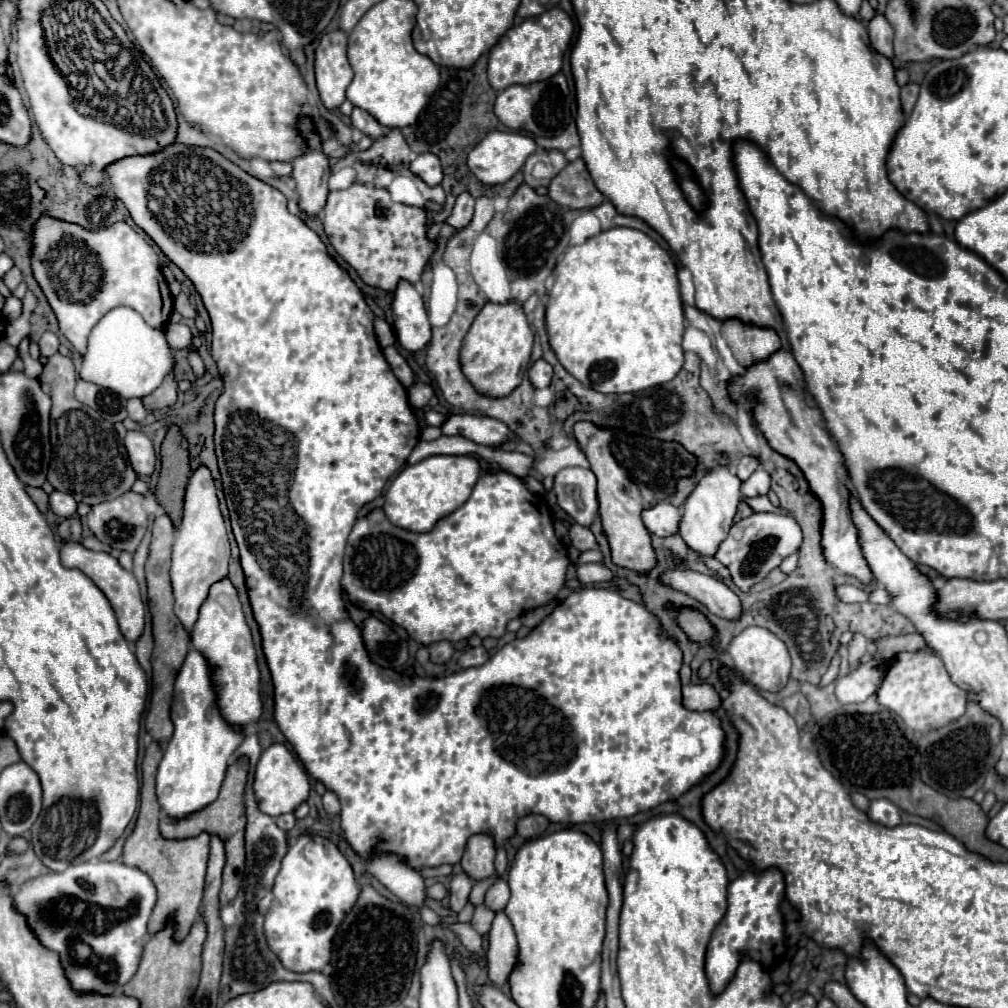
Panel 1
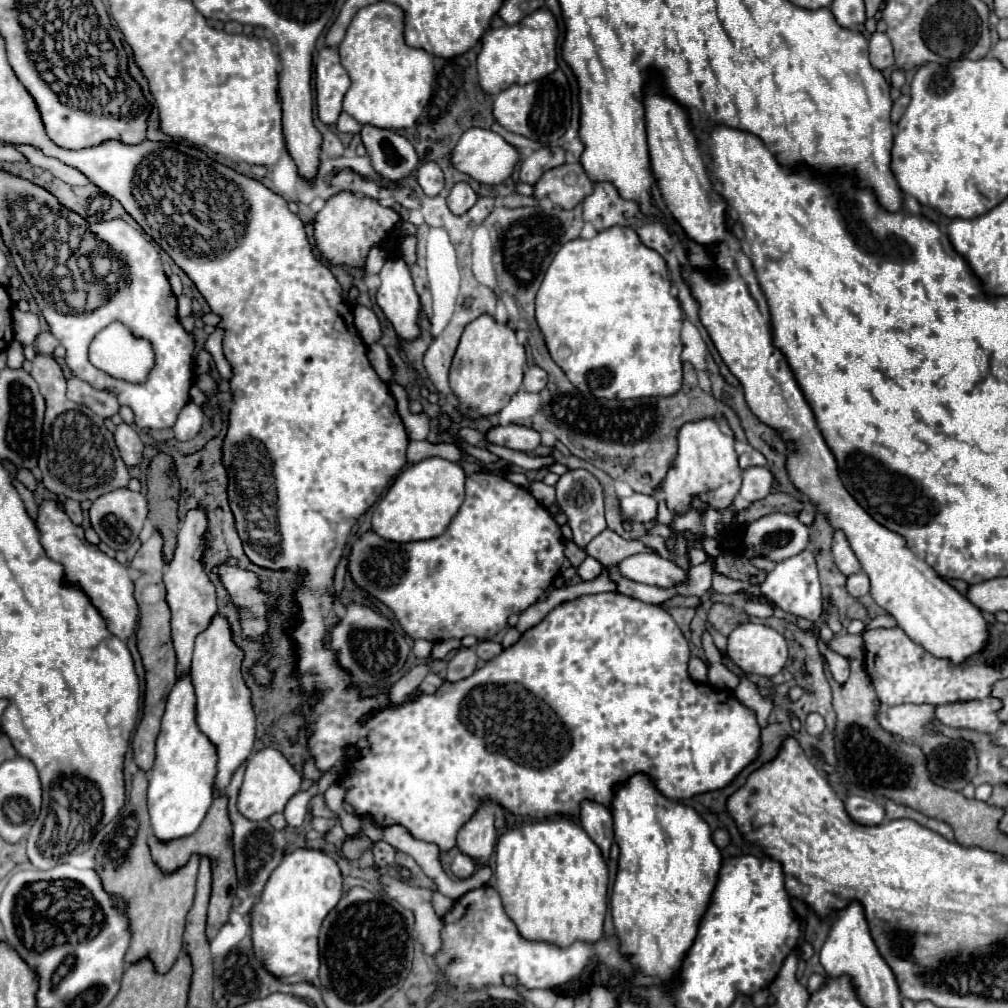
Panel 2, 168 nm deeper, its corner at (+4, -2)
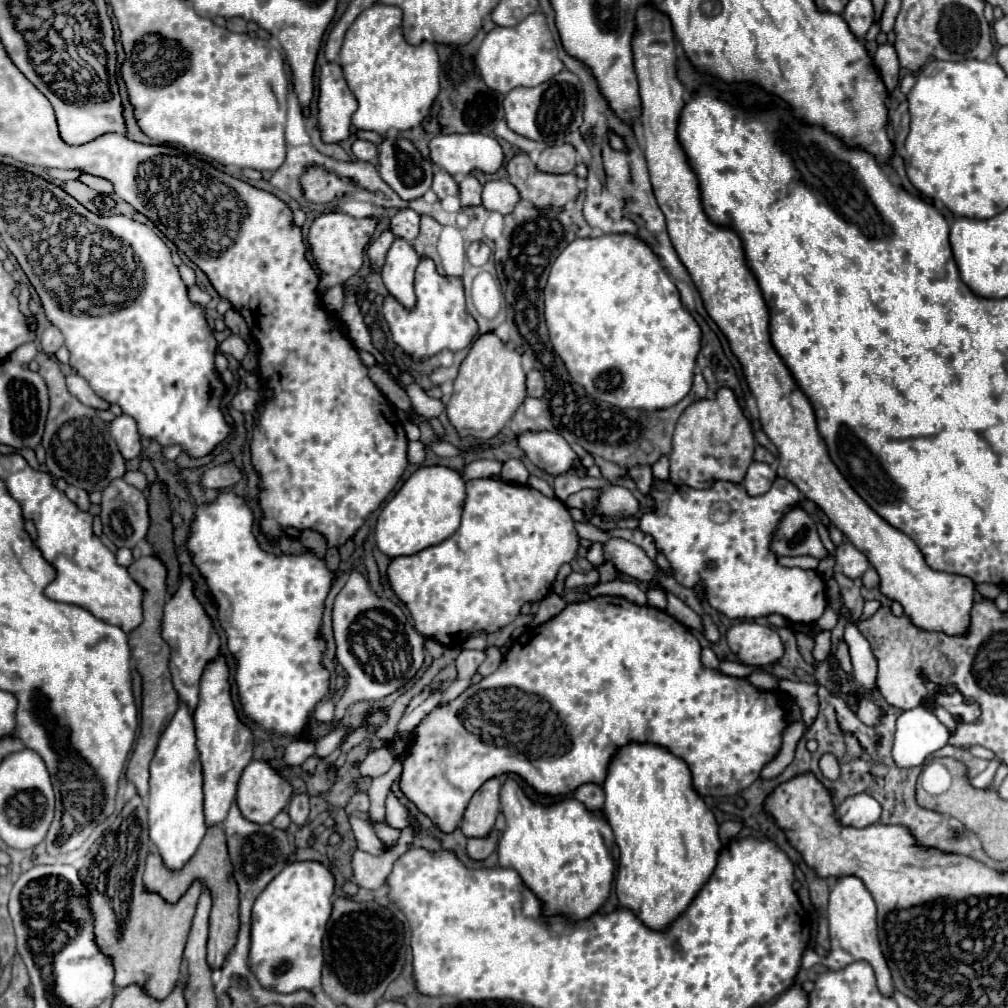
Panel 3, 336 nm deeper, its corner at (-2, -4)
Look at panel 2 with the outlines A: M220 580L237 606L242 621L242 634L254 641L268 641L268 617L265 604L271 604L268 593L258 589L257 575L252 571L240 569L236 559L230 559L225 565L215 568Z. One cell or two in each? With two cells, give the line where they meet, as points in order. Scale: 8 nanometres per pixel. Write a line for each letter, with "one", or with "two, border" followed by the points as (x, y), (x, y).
A: one

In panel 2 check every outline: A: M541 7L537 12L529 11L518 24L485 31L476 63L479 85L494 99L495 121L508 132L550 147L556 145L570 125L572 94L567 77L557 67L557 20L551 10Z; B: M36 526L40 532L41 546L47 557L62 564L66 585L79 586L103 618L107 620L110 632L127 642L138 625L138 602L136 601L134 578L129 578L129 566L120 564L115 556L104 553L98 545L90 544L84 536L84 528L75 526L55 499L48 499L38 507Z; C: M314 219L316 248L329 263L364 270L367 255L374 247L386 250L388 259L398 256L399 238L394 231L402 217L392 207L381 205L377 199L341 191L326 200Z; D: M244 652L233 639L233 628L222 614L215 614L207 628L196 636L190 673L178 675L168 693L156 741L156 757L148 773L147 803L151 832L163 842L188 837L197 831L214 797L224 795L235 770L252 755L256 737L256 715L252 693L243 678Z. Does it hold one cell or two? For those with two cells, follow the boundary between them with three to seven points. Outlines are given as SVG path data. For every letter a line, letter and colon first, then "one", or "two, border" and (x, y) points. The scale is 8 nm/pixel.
A: two, border (557, 69), (529, 83), (509, 85), (493, 96)
B: one
C: one
D: two, border (190, 672), (195, 696), (195, 723), (216, 747), (214, 796)

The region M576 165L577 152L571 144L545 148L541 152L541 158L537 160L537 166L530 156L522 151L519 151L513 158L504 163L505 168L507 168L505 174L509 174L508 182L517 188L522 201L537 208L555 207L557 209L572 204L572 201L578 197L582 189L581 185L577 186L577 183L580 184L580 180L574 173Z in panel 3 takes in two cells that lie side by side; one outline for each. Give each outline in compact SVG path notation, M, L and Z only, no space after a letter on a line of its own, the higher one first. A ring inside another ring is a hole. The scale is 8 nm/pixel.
M571 144L563 146L551 146L541 152L541 158L537 160L537 168L550 174L567 174L574 172L577 165L577 152Z
M518 152L504 163L508 182L519 192L522 201L537 208L561 207L572 204L582 189L574 172L550 174L540 171L525 152Z

